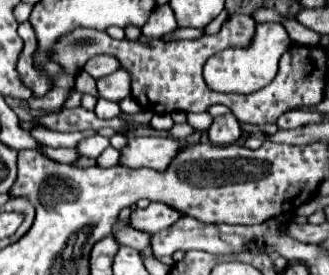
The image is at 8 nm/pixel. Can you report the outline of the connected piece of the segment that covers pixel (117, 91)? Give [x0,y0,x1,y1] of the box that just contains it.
[97,69,131,103]

